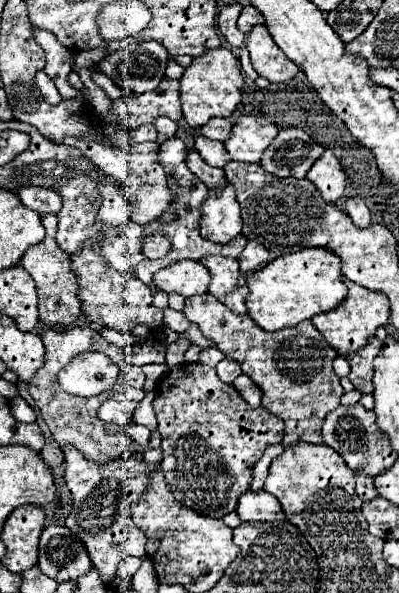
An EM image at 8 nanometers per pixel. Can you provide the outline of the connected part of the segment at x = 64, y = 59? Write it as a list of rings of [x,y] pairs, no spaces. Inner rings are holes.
[[[32,26],[32,36],[34,40],[44,48],[46,52],[46,66],[44,66],[44,72],[54,80],[54,84],[58,86],[62,98],[72,98],[74,94],[78,94],[78,90],[74,90],[70,84],[68,84],[68,72],[72,70],[72,62],[74,62],[74,54],[62,46],[58,42],[58,38],[50,32],[50,30],[44,30],[44,28],[38,28],[38,26]]]

